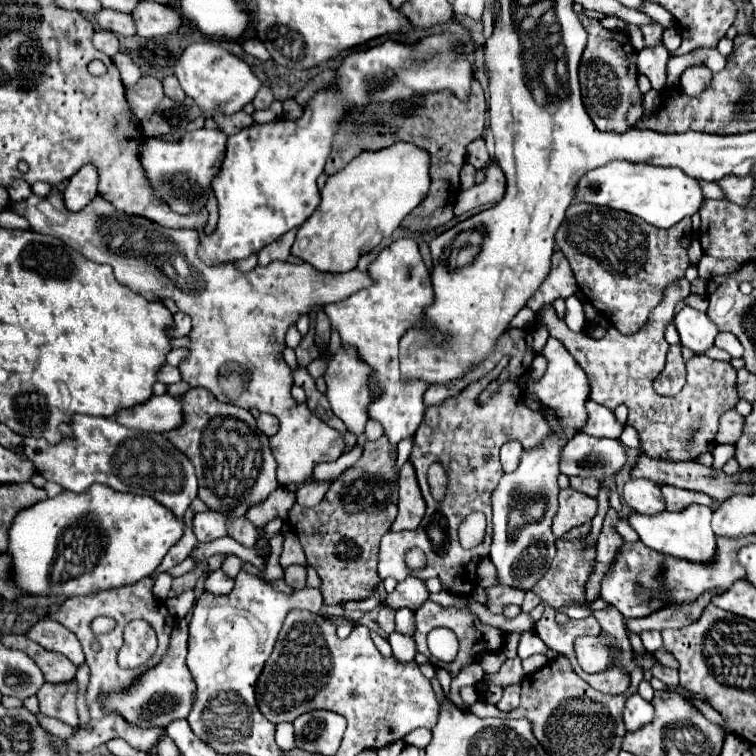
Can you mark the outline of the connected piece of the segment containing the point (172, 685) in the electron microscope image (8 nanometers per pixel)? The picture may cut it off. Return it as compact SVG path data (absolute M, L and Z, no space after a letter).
M176 619L174 631L172 631L172 643L168 655L164 655L164 661L156 665L152 671L148 671L144 677L140 677L140 683L128 689L126 693L114 693L106 697L106 709L120 713L124 719L138 723L138 725L160 725L166 727L172 717L186 717L192 707L192 691L194 681L186 667L186 641L188 641L188 623L186 619Z

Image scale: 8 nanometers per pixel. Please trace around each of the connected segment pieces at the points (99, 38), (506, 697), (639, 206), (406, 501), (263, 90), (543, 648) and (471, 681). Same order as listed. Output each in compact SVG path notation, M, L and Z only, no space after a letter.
M100 29L100 31L94 33L94 47L96 47L98 51L106 53L108 57L114 57L114 55L118 53L120 43L118 43L118 37L116 37L114 33L108 33L108 31Z
M520 683L504 687L502 699L496 703L496 707L498 707L500 711L512 711L512 709L516 709L518 703L520 703Z
M612 161L604 167L590 169L588 173L580 177L576 185L574 201L620 209L620 211L626 211L626 213L632 213L644 219L646 223L654 227L668 229L674 223L678 223L682 217L692 217L700 209L704 197L702 197L698 181L688 177L676 167Z
M410 461L400 469L398 487L400 487L398 515L392 523L392 531L416 529L416 525L422 521L426 505L424 505L420 487L418 487L418 481L416 481L416 469Z
M262 85L262 87L260 87L260 93L254 97L252 103L254 103L256 109L266 109L272 101L274 101L274 93L272 93L272 89L270 89L268 85Z
M522 631L520 633L520 643L518 643L517 655L520 659L526 659L534 653L548 653L548 645L544 645L544 641L540 641L540 637L534 631Z
M470 663L470 665L462 667L462 669L458 671L458 675L452 679L450 699L452 699L458 707L468 709L466 705L462 705L462 701L460 701L460 697L458 697L458 689L464 686L475 686L478 681L482 681L482 679L484 679L484 671L482 671L482 667L480 667L478 663Z

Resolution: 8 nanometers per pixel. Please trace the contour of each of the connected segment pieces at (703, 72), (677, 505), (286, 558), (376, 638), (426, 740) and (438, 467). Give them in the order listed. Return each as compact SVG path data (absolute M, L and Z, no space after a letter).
M696 65L692 69L686 69L680 77L682 91L692 97L704 93L710 87L710 83L712 83L712 71L706 69L704 65Z
M660 485L660 489L662 489L664 503L666 503L666 511L680 511L692 503L702 503L702 505L714 503L712 497L698 493L698 491L686 491L686 489L680 489L674 485Z
M292 531L284 537L284 547L282 547L282 555L280 555L280 565L282 565L282 569L288 569L290 565L308 567L308 565L306 565L304 551L302 551L302 545L300 545L300 541L296 541L296 535L294 535Z
M372 631L370 633L370 637L372 637L372 641L374 641L374 645L376 645L376 649L382 653L382 657L392 657L392 649L390 649L390 643L380 635L380 633L376 633L376 631Z
M417 728L408 733L404 738L406 744L414 745L420 748L426 748L432 739L432 732L426 728Z
M436 461L436 463L430 465L430 469L428 469L428 483L430 483L432 497L436 501L442 501L448 487L448 475L446 475L446 469L444 469L444 465L440 461Z

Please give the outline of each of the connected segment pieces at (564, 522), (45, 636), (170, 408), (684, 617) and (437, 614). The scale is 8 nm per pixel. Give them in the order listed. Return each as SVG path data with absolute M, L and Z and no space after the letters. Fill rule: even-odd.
M572 487L562 489L558 495L558 511L552 519L552 533L556 537L562 537L568 529L588 523L598 509L598 503L594 497L588 497L580 491L574 491Z
M48 615L30 627L26 631L26 637L40 643L48 651L66 655L74 665L84 663L84 653L82 653L82 645L78 637L70 629L66 629L62 623L58 623L56 619Z
M152 395L148 401L138 403L134 407L118 409L114 419L134 431L150 431L150 433L164 433L168 429L174 429L182 421L182 409L178 401L170 395Z
M704 593L688 605L664 607L664 609L658 609L654 613L646 615L646 617L626 619L626 629L630 633L636 633L636 635L650 631L650 629L656 629L656 631L664 631L664 629L670 629L670 627L680 629L684 625L690 625L692 621L698 621L700 613L704 611L704 605L710 603L710 597L712 597L712 593Z
M424 603L422 609L416 611L416 645L418 645L418 653L426 655L430 659L430 663L436 663L440 667L446 667L448 671L452 671L452 675L456 675L456 669L460 669L460 665L466 665L468 661L476 661L476 657L484 651L498 651L502 649L504 645L504 631L502 629L496 629L496 627L490 627L490 625L484 625L476 615L472 615L470 611L462 611L462 609L456 609L456 607L440 607L438 603ZM434 627L448 627L456 633L458 641L460 641L460 651L456 655L456 659L452 663L442 663L438 661L430 651L428 651L428 645L426 645L426 635L430 629Z

